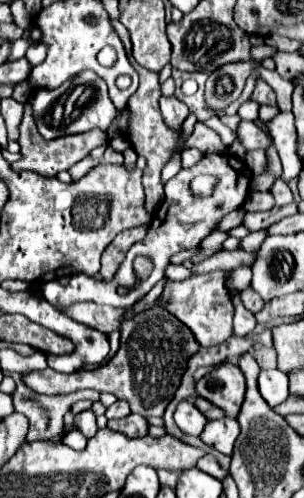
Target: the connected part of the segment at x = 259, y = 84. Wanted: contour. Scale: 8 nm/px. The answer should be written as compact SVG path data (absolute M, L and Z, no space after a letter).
M260 76L256 80L256 88L254 88L252 100L258 102L258 104L270 104L270 106L274 104L276 106L276 94L274 94L274 90Z

